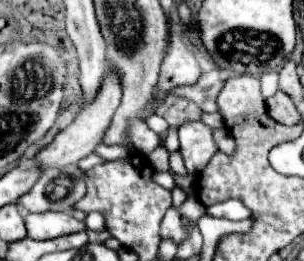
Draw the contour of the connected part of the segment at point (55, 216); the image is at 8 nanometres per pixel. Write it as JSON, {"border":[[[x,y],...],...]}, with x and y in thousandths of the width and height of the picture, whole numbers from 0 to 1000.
{"border":[[[138,812],[138,820],[86,820],[79,835],[92,904],[112,920],[191,912],[211,897],[237,897],[257,881],[283,881],[276,851],[243,843],[217,812]]]}

